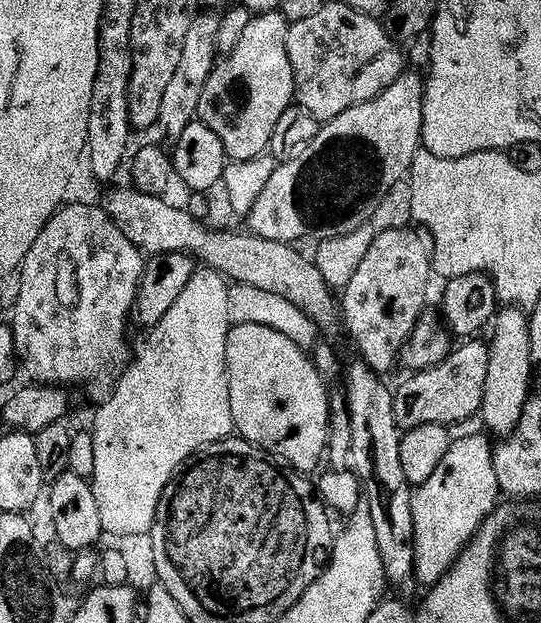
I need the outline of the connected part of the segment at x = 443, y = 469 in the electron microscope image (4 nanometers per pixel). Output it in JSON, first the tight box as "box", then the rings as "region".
{"box":[412,434,501,587],"region":[[[471,434],[457,437],[450,443],[447,455],[435,470],[430,480],[416,487],[412,498],[412,515],[415,519],[416,581],[433,587],[443,575],[457,562],[458,556],[465,550],[467,543],[477,534],[478,528],[485,522],[485,518],[498,505],[501,493],[498,488],[498,476],[495,473],[492,441],[488,435]]]}

